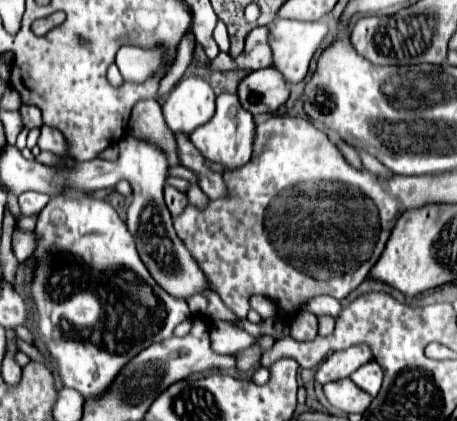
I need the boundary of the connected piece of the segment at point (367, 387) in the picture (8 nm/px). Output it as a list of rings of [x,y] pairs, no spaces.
[[[370,361],[366,365],[362,365],[360,369],[356,369],[350,379],[362,389],[366,391],[370,397],[376,397],[378,391],[380,391],[380,385],[382,385],[382,369],[376,361]]]

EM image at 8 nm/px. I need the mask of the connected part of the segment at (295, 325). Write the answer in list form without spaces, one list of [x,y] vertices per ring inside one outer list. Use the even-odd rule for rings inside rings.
[[[301,310],[290,325],[290,336],[298,341],[312,341],[318,331],[318,317],[310,311]]]

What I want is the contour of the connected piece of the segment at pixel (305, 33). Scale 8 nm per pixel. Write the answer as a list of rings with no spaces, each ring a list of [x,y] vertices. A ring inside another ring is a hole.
[[[276,19],[270,29],[274,67],[284,73],[288,83],[300,83],[308,75],[314,53],[328,35],[326,21]]]

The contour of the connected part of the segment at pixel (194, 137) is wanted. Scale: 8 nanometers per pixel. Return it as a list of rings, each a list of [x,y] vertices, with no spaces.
[[[220,93],[218,99],[216,99],[216,113],[214,113],[212,121],[198,127],[190,135],[190,141],[196,145],[196,149],[208,161],[224,163],[228,169],[236,169],[236,167],[242,167],[242,165],[246,165],[250,161],[254,133],[256,133],[256,123],[252,119],[252,113],[246,111],[240,105],[240,101],[238,101],[238,97],[234,93]]]

